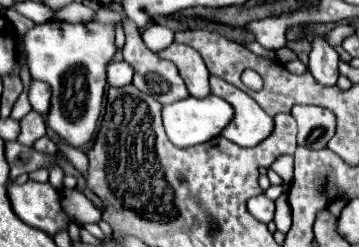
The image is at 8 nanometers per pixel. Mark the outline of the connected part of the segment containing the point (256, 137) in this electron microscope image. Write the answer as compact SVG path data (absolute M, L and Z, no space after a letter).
M210 76L210 92L234 106L234 122L224 128L224 138L242 148L252 148L272 134L274 118L270 118L246 92L216 76Z

